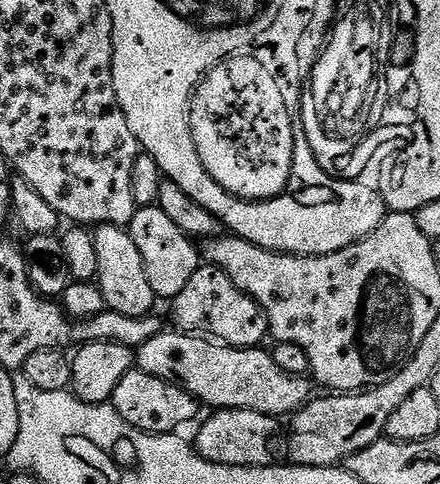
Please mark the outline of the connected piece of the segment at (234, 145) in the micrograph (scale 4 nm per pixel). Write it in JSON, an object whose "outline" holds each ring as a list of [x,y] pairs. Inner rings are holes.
{"outline":[[[251,61],[234,62],[210,77],[194,105],[194,131],[195,149],[208,175],[212,175],[220,187],[246,201],[268,201],[285,192],[290,182],[290,145],[295,134],[287,124],[286,110],[275,86],[258,65],[251,64]]]}

